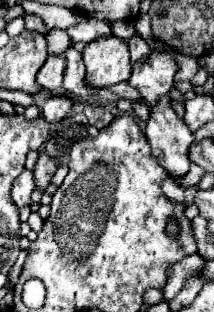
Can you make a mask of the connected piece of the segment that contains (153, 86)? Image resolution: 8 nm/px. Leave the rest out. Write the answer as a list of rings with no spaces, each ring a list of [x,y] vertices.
[[[152,52],[144,62],[134,64],[128,84],[132,84],[150,106],[154,106],[156,100],[172,88],[176,70],[178,66],[172,54]]]

